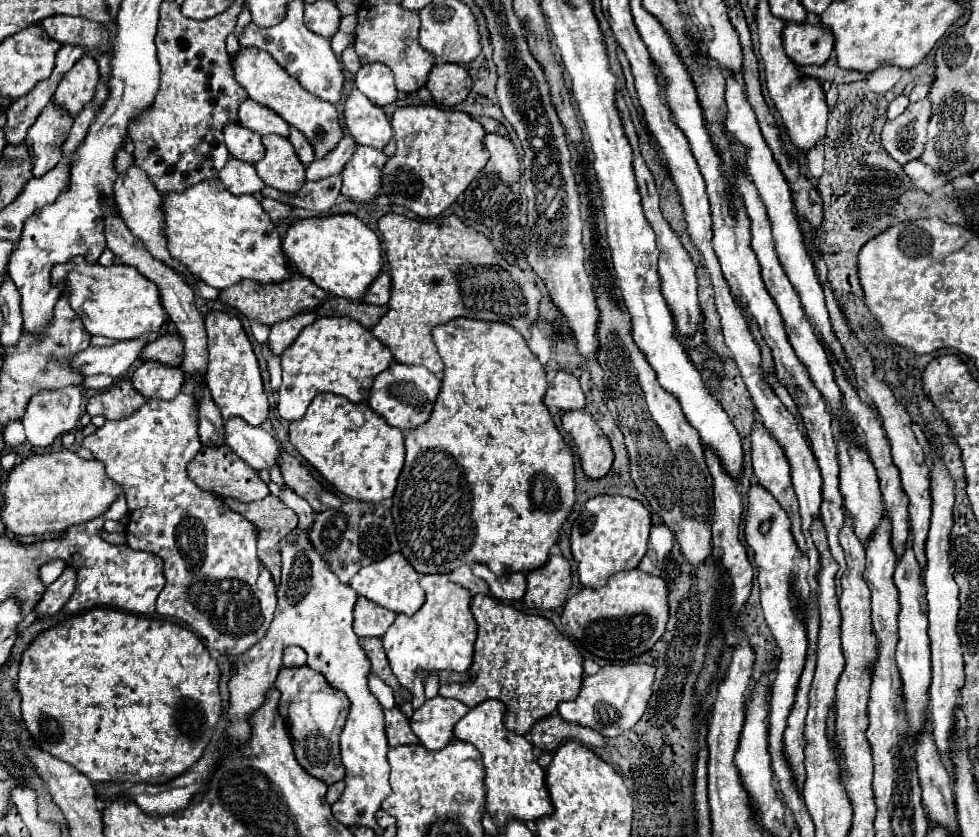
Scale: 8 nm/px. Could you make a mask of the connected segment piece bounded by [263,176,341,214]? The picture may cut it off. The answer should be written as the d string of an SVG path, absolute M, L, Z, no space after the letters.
M329 176L317 182L305 182L305 186L297 194L281 194L279 190L267 186L267 190L263 190L263 196L281 200L283 204L289 206L313 210L317 214L329 214L329 210L337 202L339 190L341 190L341 176Z

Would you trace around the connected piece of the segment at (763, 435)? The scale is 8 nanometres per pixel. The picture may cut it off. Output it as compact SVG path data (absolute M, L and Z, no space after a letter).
M755 416L755 424L753 424L753 432L751 432L751 464L753 464L753 472L757 476L757 480L777 498L777 502L783 506L783 510L787 512L789 520L791 520L791 532L793 538L797 542L797 546L807 552L807 544L805 544L805 536L801 532L801 516L799 516L799 506L797 506L797 496L793 492L791 486L791 468L787 462L787 456L783 452L783 448L779 446L779 442L769 434L769 430L763 426L763 422L759 420L759 416Z

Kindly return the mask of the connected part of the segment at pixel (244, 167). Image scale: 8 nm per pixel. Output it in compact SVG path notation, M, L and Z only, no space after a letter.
M229 158L225 170L221 170L219 174L219 180L235 196L253 196L265 188L265 182L257 176L255 168L245 162L237 162L235 158Z

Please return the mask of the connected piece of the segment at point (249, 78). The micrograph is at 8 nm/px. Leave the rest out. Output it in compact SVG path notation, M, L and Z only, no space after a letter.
M241 48L239 54L231 62L233 62L235 78L245 88L249 98L259 102L261 106L271 108L289 126L297 128L313 146L315 158L327 156L333 150L333 146L339 144L339 140L343 138L343 126L341 126L337 108L329 106L327 102L321 102L321 98L313 98L313 94L305 92L303 86L295 78L289 78L289 74L285 74L285 70L281 70L281 66L277 66L277 62L273 62L273 58L269 58L269 54L265 54L263 50Z

